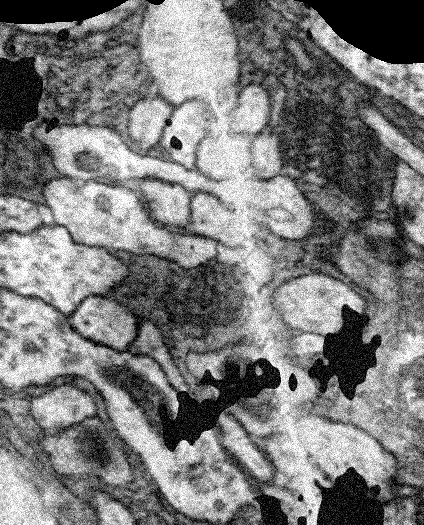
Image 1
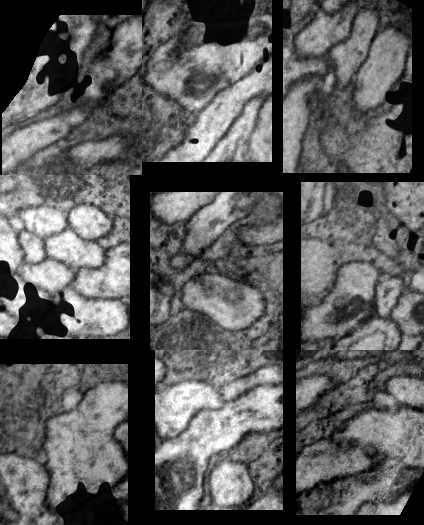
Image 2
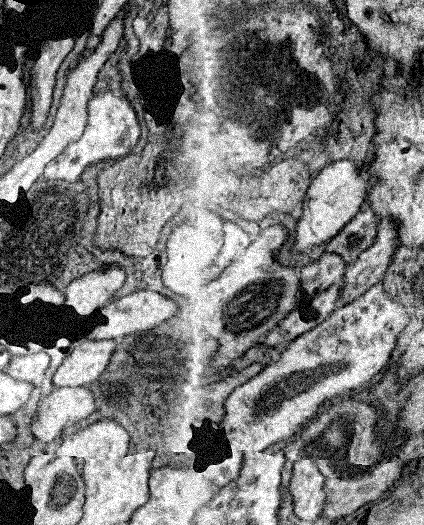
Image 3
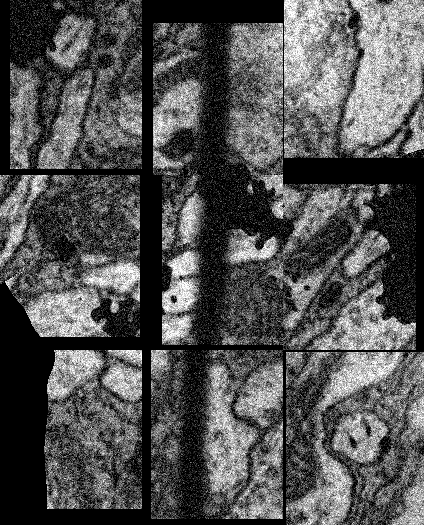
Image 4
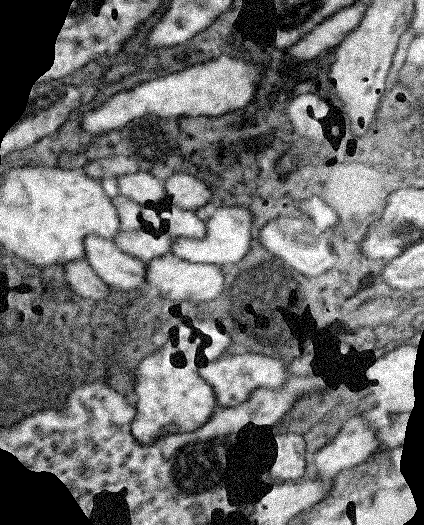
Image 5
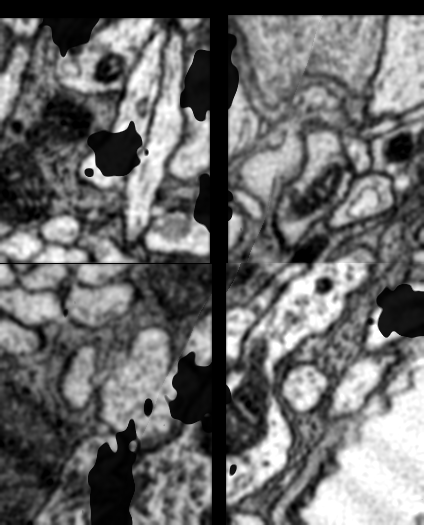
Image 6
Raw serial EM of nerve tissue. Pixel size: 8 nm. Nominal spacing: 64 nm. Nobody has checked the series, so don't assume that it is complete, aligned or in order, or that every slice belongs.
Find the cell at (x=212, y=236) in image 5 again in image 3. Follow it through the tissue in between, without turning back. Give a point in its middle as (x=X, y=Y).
(x=89, y=360)

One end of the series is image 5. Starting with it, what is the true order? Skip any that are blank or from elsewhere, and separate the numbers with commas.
5, 2, 6, 4, 1, 3

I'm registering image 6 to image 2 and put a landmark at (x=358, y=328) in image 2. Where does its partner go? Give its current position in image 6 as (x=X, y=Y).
(x=351, y=187)

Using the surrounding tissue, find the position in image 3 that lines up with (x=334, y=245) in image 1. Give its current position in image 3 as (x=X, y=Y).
(x=134, y=230)

